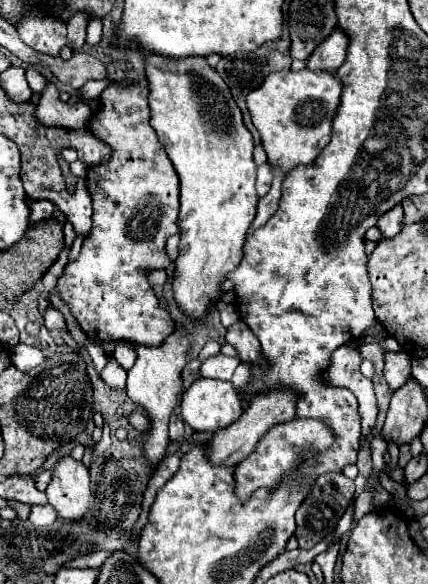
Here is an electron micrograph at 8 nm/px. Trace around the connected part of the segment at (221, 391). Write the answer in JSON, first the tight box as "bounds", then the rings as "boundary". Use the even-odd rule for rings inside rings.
{"bounds":[182,378,244,432],"boundary":[[[198,378],[194,384],[182,394],[182,418],[192,426],[196,432],[218,432],[226,428],[228,424],[236,422],[240,414],[244,412],[244,402],[238,396],[238,390],[224,380],[212,380],[212,378]]]}

